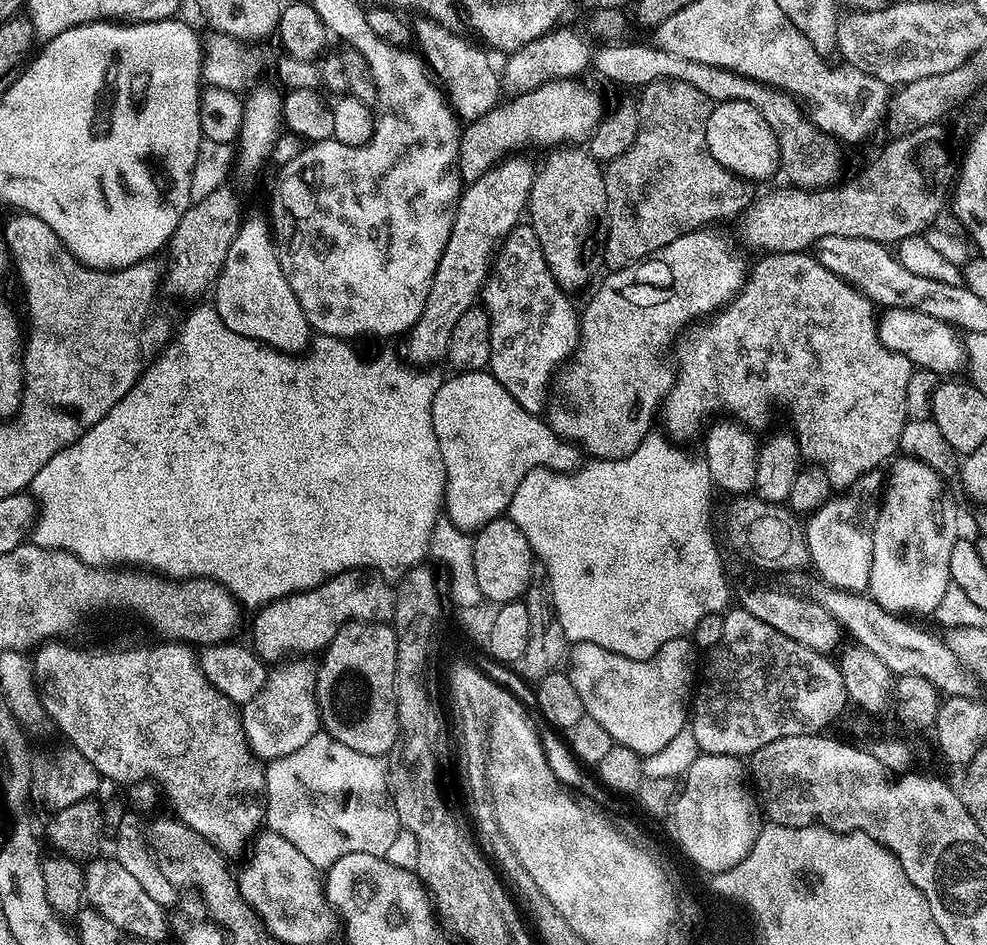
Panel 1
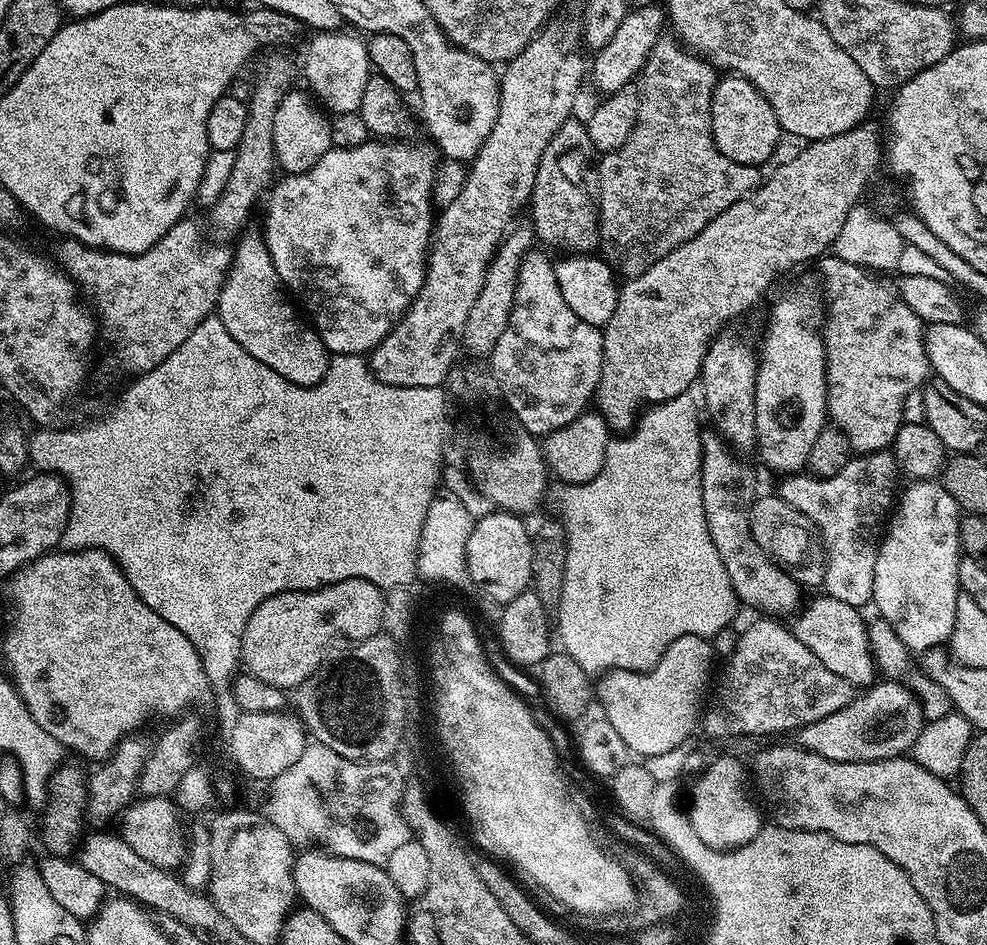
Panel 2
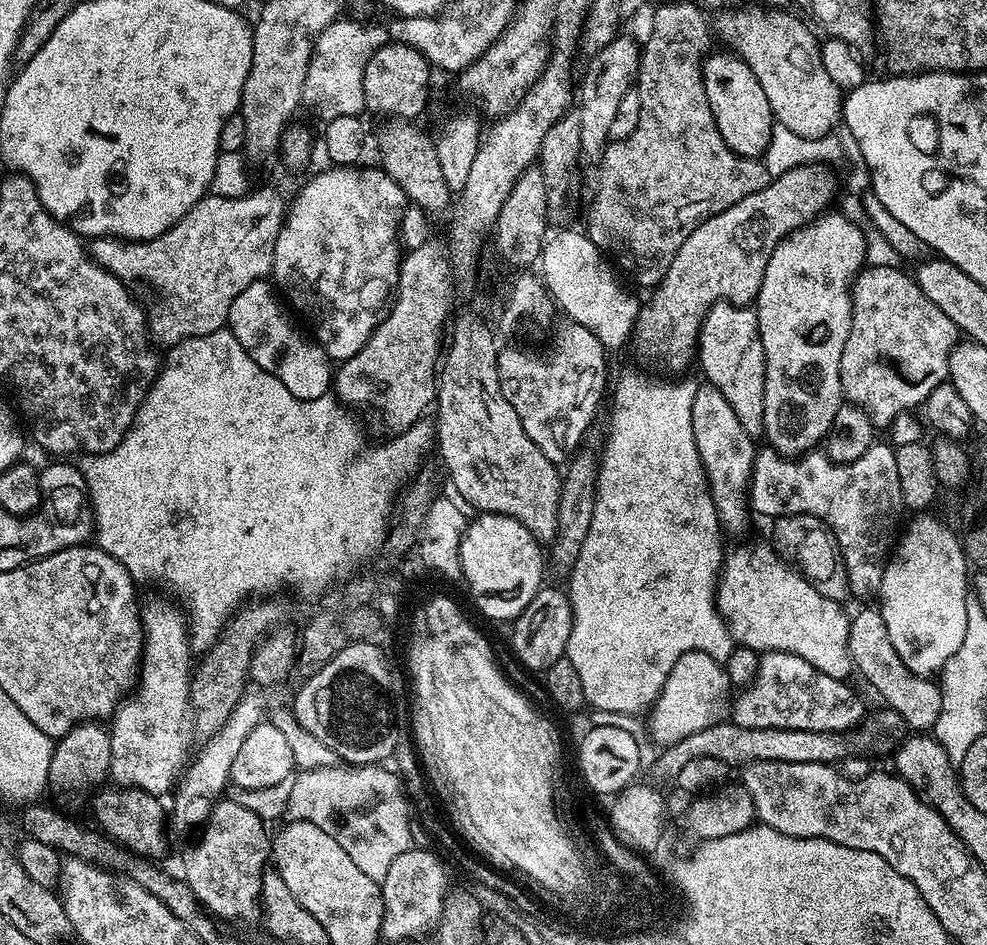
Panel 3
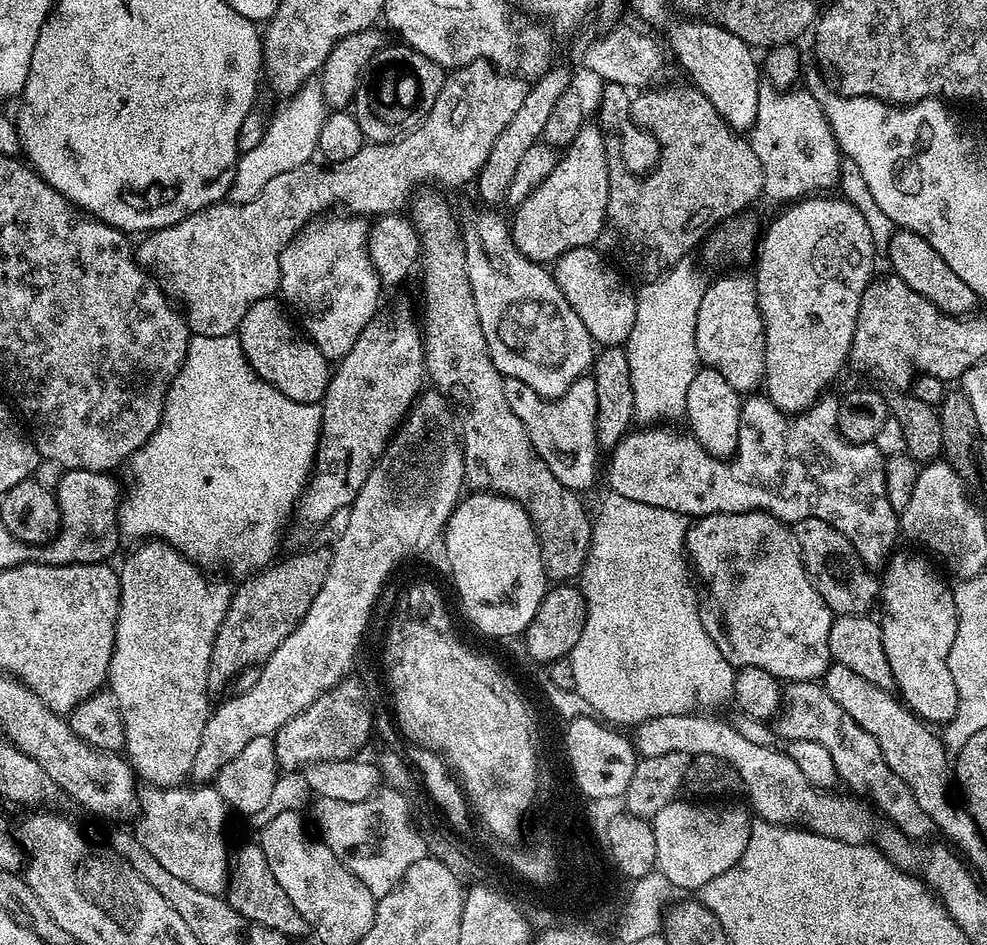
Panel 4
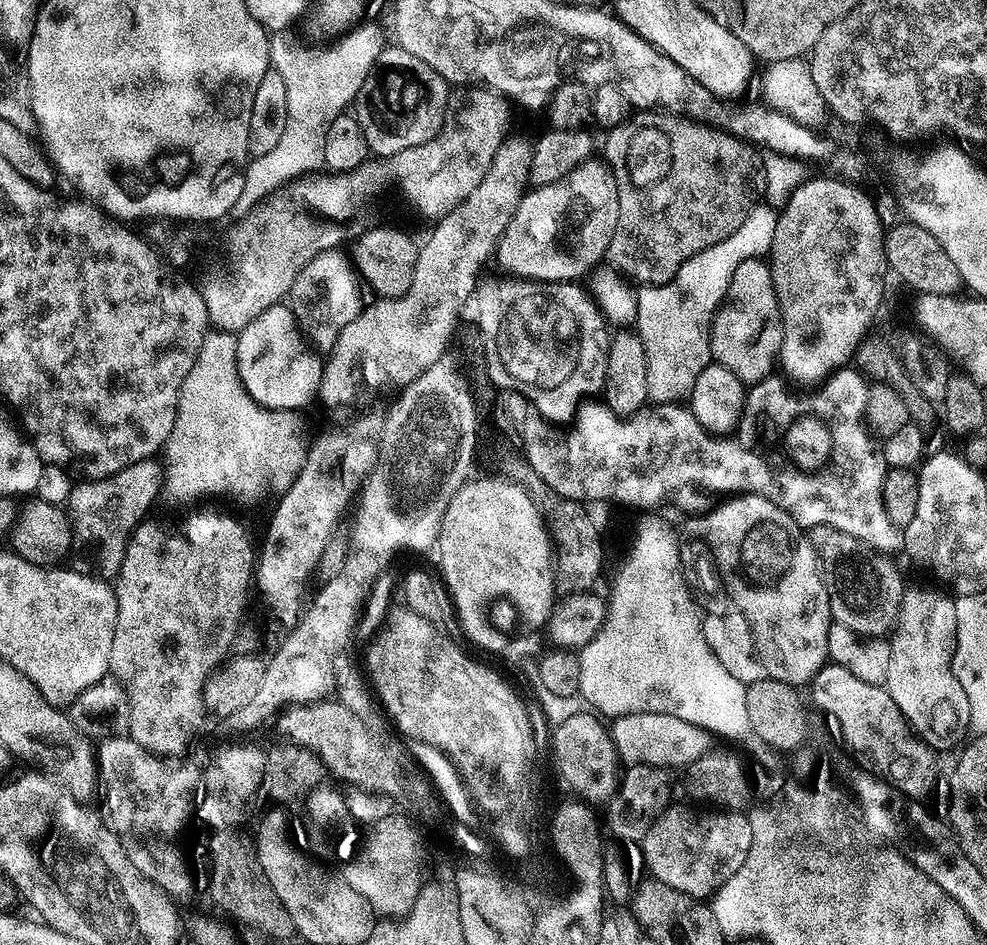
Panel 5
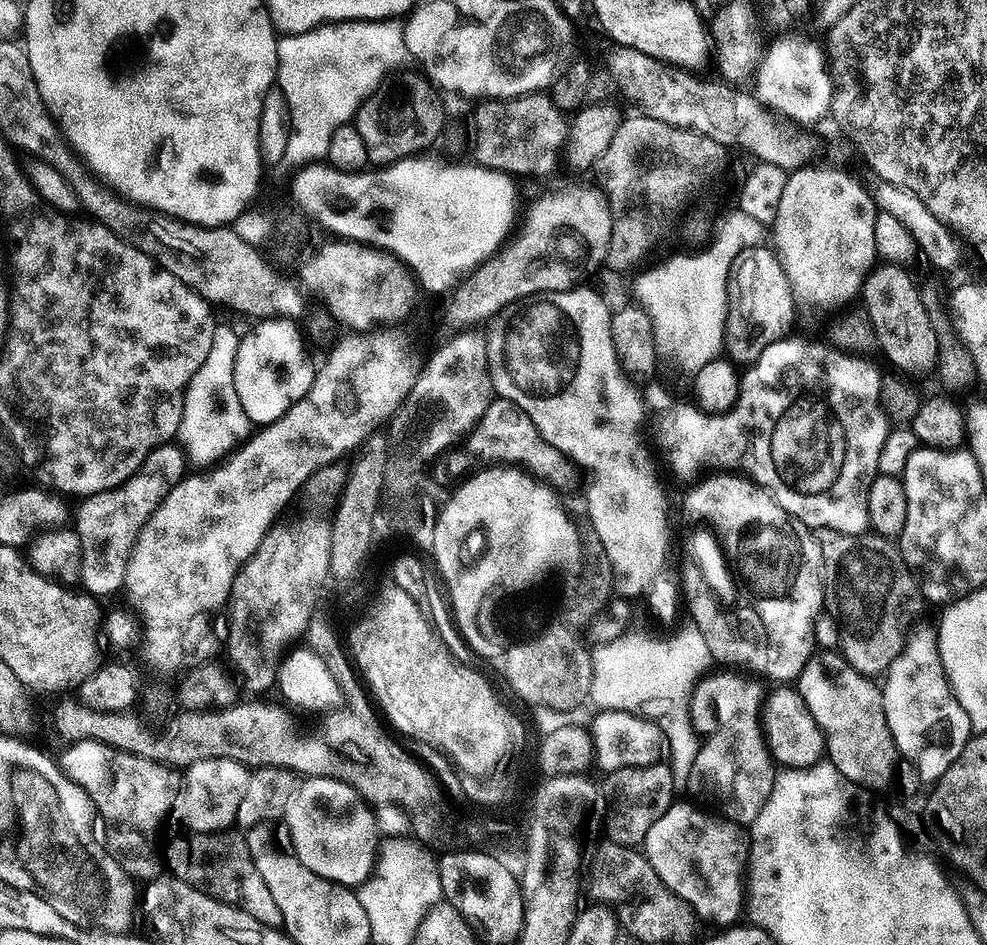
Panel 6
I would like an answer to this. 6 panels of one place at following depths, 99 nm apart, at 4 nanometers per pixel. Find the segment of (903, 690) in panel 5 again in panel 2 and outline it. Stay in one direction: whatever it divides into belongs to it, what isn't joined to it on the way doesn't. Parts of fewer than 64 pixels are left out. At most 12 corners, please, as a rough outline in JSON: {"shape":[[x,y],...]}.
{"shape":[[936,480],[899,493],[872,604],[909,653],[947,645],[962,509]]}

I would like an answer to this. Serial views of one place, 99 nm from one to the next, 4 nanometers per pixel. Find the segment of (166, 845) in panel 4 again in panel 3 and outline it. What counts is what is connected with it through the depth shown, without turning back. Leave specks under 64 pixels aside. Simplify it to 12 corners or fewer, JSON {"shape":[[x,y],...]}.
{"shape":[[213,806],[182,879],[217,917],[261,915],[272,854],[258,814]]}

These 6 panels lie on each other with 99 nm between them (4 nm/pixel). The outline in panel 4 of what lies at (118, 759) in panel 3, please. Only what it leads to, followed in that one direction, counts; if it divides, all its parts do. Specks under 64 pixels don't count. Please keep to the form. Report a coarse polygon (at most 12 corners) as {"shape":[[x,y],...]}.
{"shape":[[163,540],[119,565],[107,683],[153,788],[191,777],[232,584]]}

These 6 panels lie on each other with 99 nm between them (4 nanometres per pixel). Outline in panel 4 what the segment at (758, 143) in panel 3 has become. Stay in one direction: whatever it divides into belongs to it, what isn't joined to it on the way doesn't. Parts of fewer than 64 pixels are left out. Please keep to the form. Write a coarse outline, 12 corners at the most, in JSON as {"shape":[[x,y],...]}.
{"shape":[[676,18],[668,44],[737,132],[758,116],[762,72],[742,38]]}

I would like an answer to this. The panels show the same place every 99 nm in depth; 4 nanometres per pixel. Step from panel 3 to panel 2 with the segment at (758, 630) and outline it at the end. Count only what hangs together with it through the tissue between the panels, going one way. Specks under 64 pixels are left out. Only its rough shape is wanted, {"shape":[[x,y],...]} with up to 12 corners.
{"shape":[[820,594],[790,631],[826,670],[868,686],[878,669],[861,609]]}

